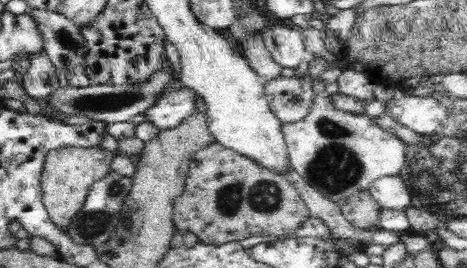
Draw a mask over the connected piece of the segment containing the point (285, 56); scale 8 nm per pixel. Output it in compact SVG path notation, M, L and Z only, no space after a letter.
M278 24L266 27L261 35L274 61L282 67L296 68L308 57L302 40L303 32L298 27Z

